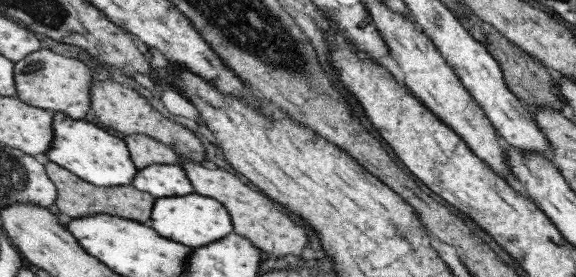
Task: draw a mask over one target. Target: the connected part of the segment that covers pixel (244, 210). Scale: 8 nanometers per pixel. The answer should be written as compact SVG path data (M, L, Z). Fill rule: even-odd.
M184 161L184 173L188 181L194 187L194 193L200 193L204 197L212 197L224 205L224 209L230 213L234 233L250 241L250 245L256 249L262 249L264 253L274 255L276 258L286 258L302 254L304 245L308 244L308 233L306 227L300 225L300 221L290 219L288 213L280 210L265 194L260 191L252 191L234 174L230 174L222 168L207 169L200 164L192 165Z

